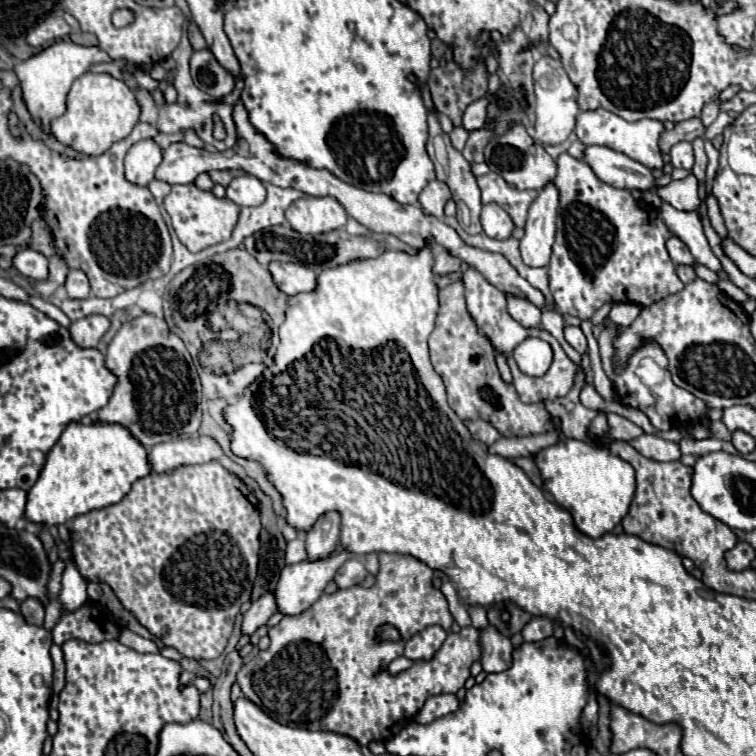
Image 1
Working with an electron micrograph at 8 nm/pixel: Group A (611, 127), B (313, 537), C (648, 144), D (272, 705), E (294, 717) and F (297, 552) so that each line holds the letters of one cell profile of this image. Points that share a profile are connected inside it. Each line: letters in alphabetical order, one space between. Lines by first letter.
A C
B
D E
F

